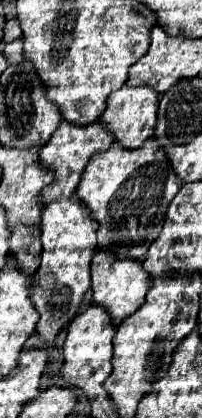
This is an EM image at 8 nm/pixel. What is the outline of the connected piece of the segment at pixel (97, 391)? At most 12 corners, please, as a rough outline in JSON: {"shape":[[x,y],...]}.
{"shape":[[102,307],[78,315],[60,375],[90,401],[104,395],[116,327]]}

